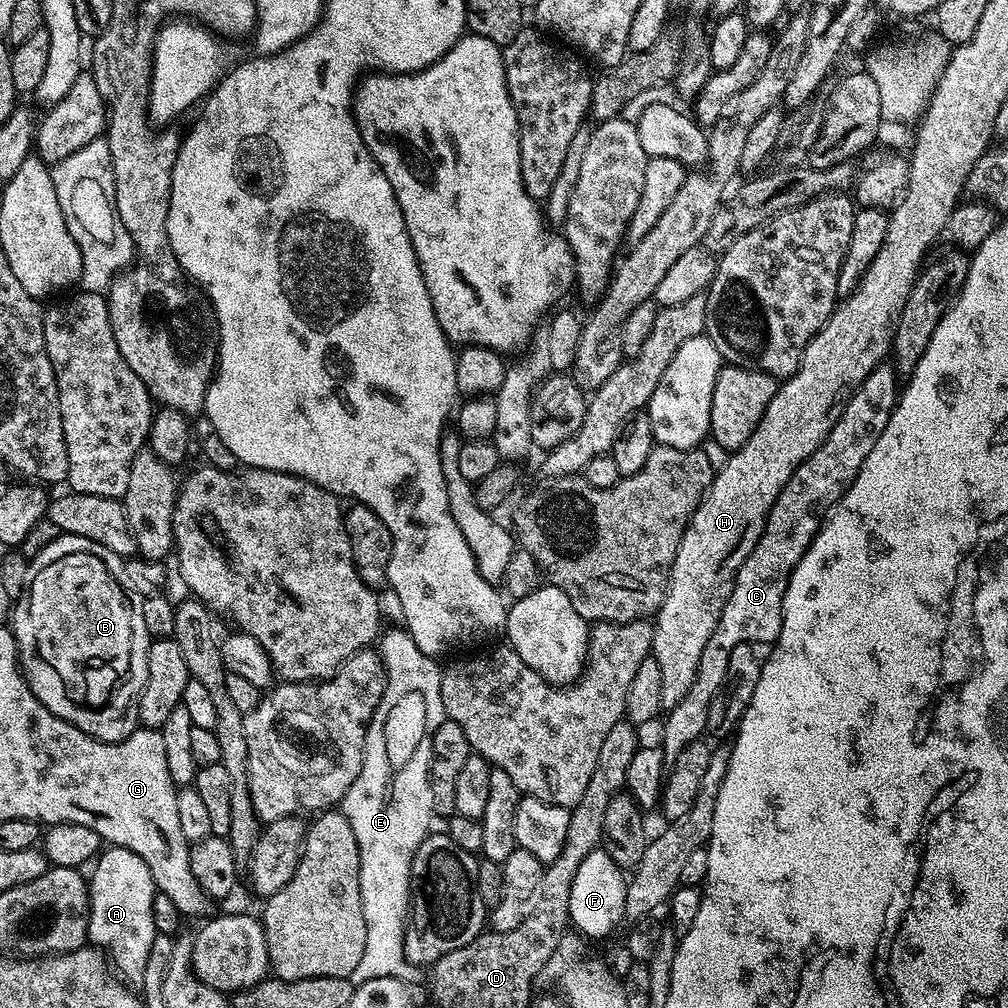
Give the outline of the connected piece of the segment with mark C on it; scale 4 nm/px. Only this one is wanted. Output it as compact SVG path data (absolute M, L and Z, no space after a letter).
M885 362L868 373L865 380L862 380L848 400L844 402L842 414L834 422L834 430L826 434L822 446L810 454L794 470L794 474L789 476L785 484L781 484L778 498L772 501L770 514L764 517L764 528L756 537L756 545L748 550L746 562L740 564L740 568L732 577L732 589L725 599L724 609L718 617L718 626L714 626L714 634L708 636L706 646L700 652L698 658L698 670L692 678L690 690L684 693L682 702L678 702L674 707L667 709L664 720L664 749L665 765L670 766L690 742L701 739L705 735L708 727L708 711L710 702L715 698L720 687L724 684L724 679L728 677L728 663L730 662L730 650L734 646L757 642L756 640L775 641L782 630L782 618L784 617L784 595L788 589L788 580L792 577L792 572L798 566L800 559L806 554L806 550L812 544L829 512L835 508L844 491L851 486L858 470L870 458L870 450L874 450L874 442L882 438L882 430L890 422L892 412L896 409L898 399L898 384L896 388L898 373L891 363Z

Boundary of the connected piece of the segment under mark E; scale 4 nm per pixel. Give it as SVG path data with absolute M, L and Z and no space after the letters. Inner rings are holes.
M403 627L386 632L378 640L386 673L384 693L368 723L362 770L342 801L342 811L350 822L350 830L354 830L354 838L358 838L358 882L362 914L366 918L366 950L362 950L362 959L350 977L356 986L387 976L415 981L417 965L408 961L404 949L404 930L410 911L412 859L433 827L428 771L434 730L438 730L446 718L440 689L441 665L436 665L439 663L433 657L422 654L414 638Z

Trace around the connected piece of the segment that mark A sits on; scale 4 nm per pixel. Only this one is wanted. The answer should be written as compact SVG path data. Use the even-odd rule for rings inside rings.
M115 846L105 847L99 853L94 874L88 880L88 940L106 953L107 959L114 965L115 971L132 986L143 985L146 958L150 958L150 946L158 935L152 913L152 903L156 893L154 878L146 866L146 862L142 862L142 858L138 858L138 854Z

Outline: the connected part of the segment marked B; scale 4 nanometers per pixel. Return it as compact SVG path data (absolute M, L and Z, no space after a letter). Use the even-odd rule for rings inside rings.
M62 534L50 546L46 546L40 553L30 560L28 573L28 589L14 604L14 619L10 627L16 638L16 650L20 653L20 667L25 680L28 681L30 690L58 718L65 720L67 724L73 724L78 730L82 730L87 736L93 736L107 744L116 744L119 740L125 740L131 732L138 727L138 701L140 689L146 682L146 662L148 661L149 634L146 630L146 622L142 622L142 596L126 582L126 570L124 569L125 557L114 554L114 550L106 550L106 546L98 546L90 538L70 536Z

